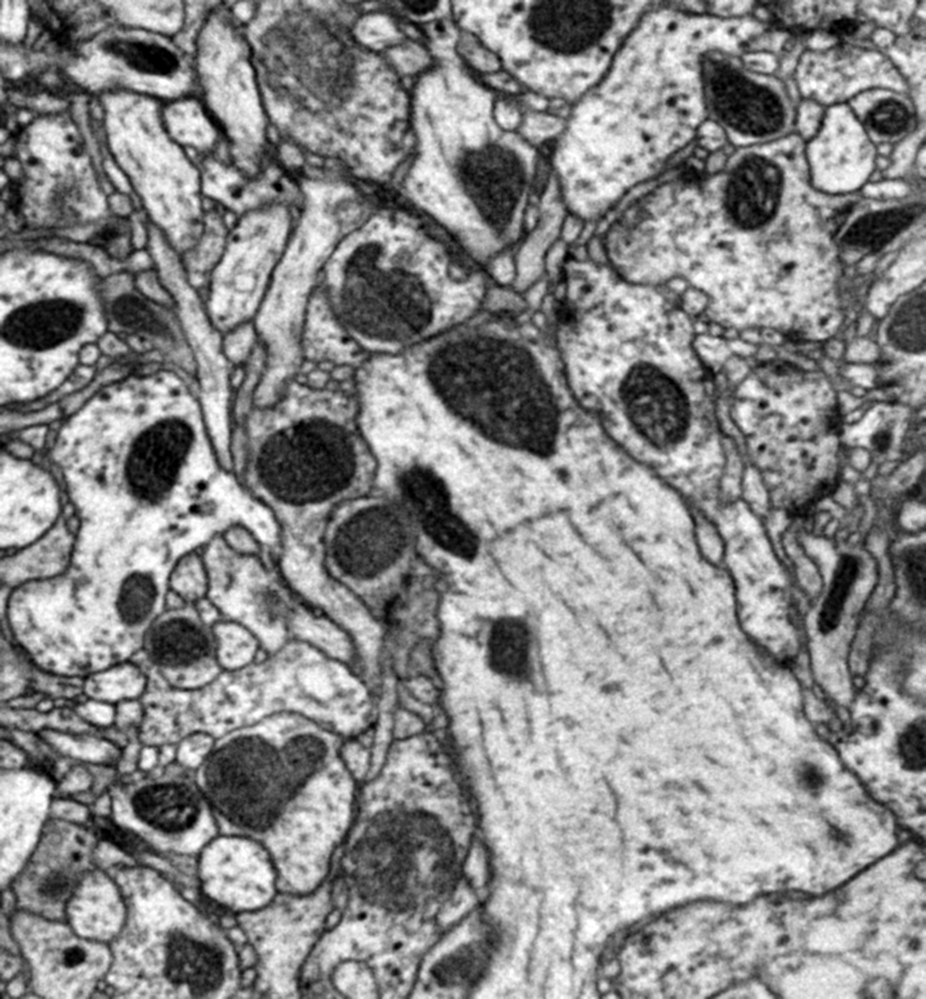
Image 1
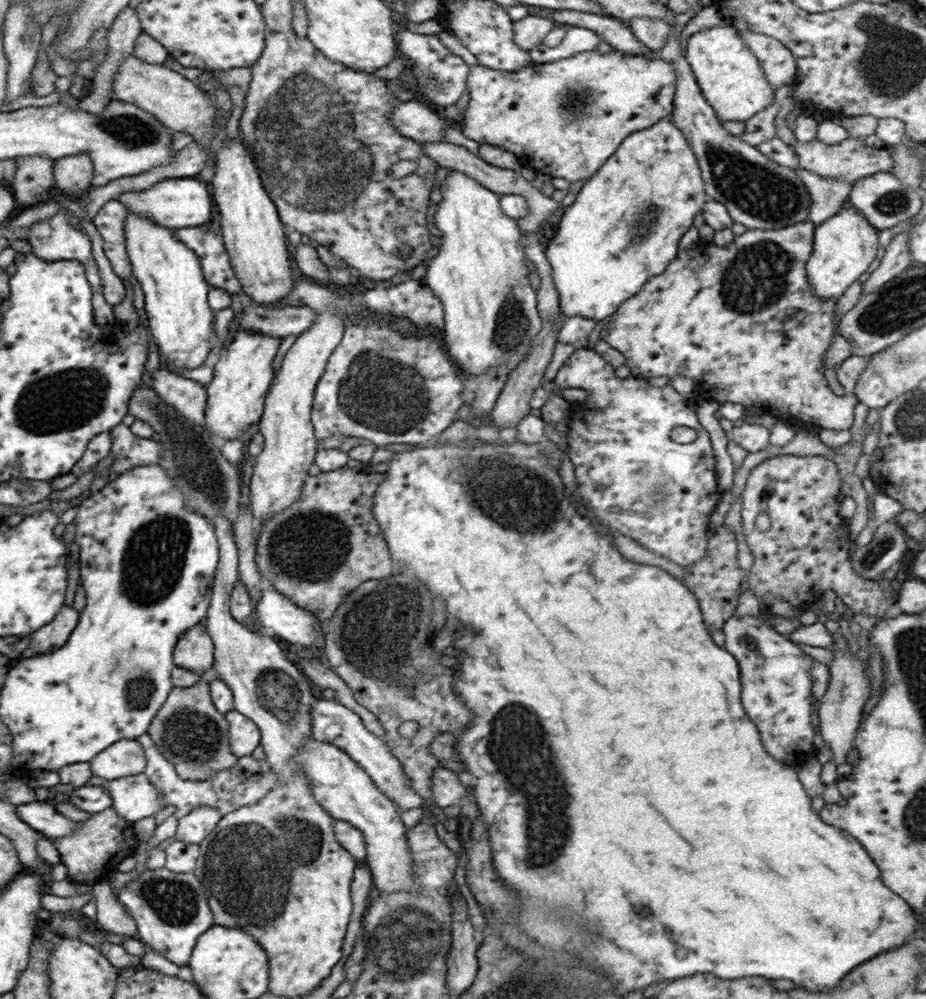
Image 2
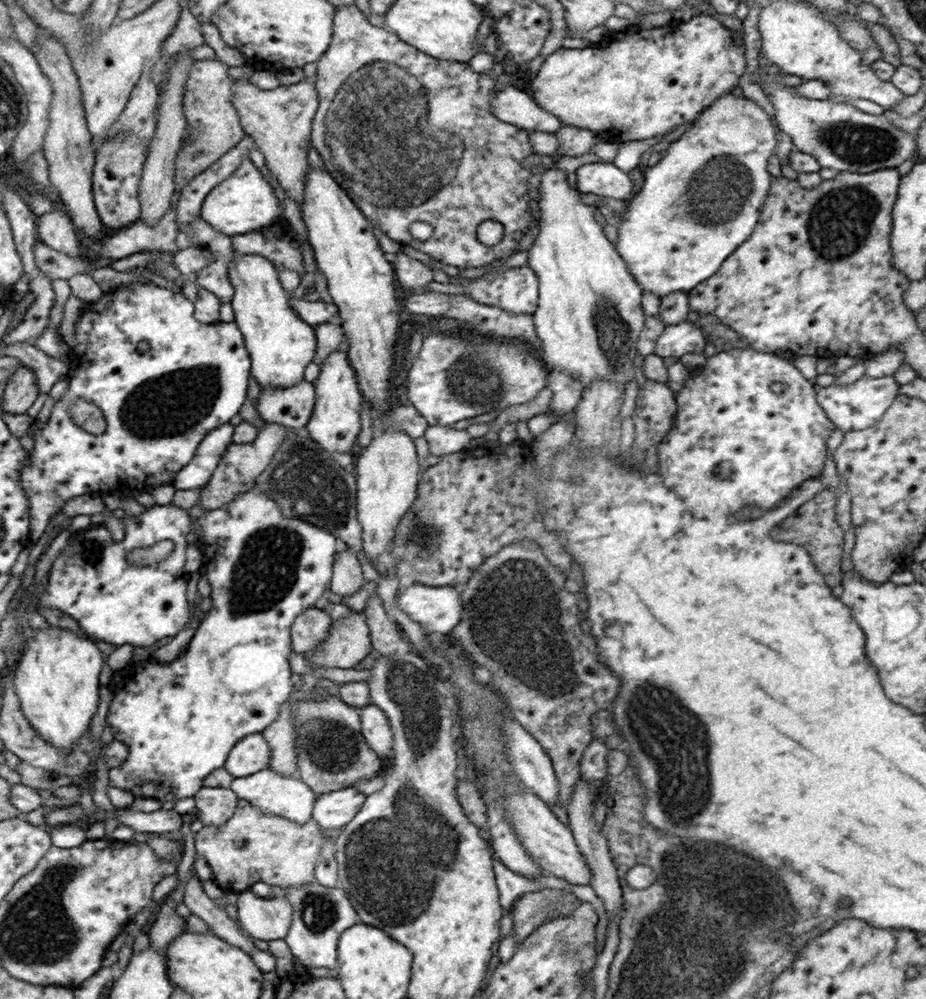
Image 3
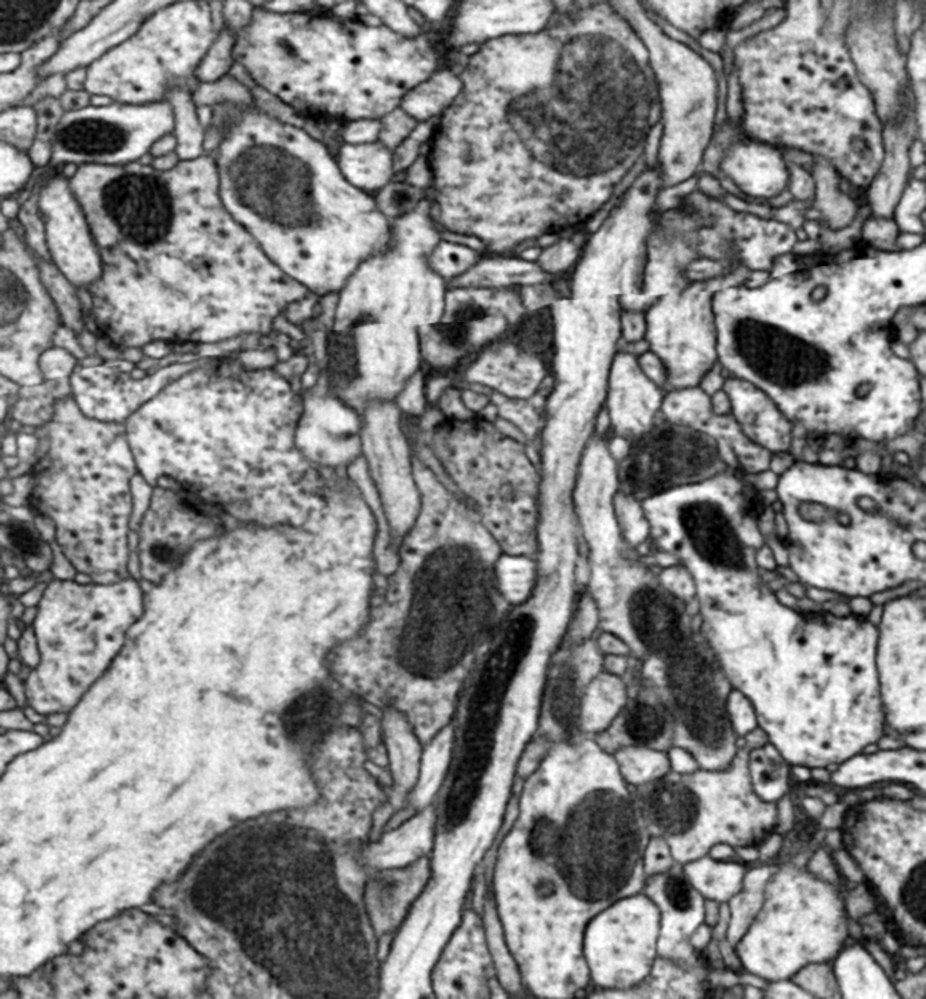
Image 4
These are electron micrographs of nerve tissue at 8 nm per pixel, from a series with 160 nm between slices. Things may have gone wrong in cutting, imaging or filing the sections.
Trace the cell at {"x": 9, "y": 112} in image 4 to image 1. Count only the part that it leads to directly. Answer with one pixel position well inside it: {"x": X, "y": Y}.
{"x": 889, "y": 117}

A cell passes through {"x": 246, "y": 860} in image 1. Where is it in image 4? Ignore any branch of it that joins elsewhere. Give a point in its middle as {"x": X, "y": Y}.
{"x": 620, "y": 946}

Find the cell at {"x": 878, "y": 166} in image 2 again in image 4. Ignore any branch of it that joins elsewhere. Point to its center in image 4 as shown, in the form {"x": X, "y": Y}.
{"x": 162, "y": 54}

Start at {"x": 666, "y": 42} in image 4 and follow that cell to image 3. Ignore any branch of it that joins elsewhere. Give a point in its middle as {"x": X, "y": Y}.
{"x": 281, "y": 119}

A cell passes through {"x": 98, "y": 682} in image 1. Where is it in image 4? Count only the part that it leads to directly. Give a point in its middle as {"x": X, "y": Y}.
{"x": 741, "y": 714}

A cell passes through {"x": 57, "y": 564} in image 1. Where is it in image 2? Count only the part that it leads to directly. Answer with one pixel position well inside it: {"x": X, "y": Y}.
{"x": 49, "y": 639}

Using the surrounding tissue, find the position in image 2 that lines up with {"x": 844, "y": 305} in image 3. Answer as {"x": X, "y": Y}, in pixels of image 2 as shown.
{"x": 752, "y": 355}

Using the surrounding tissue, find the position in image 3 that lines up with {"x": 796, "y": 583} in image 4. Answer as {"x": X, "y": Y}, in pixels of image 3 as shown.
{"x": 182, "y": 622}

